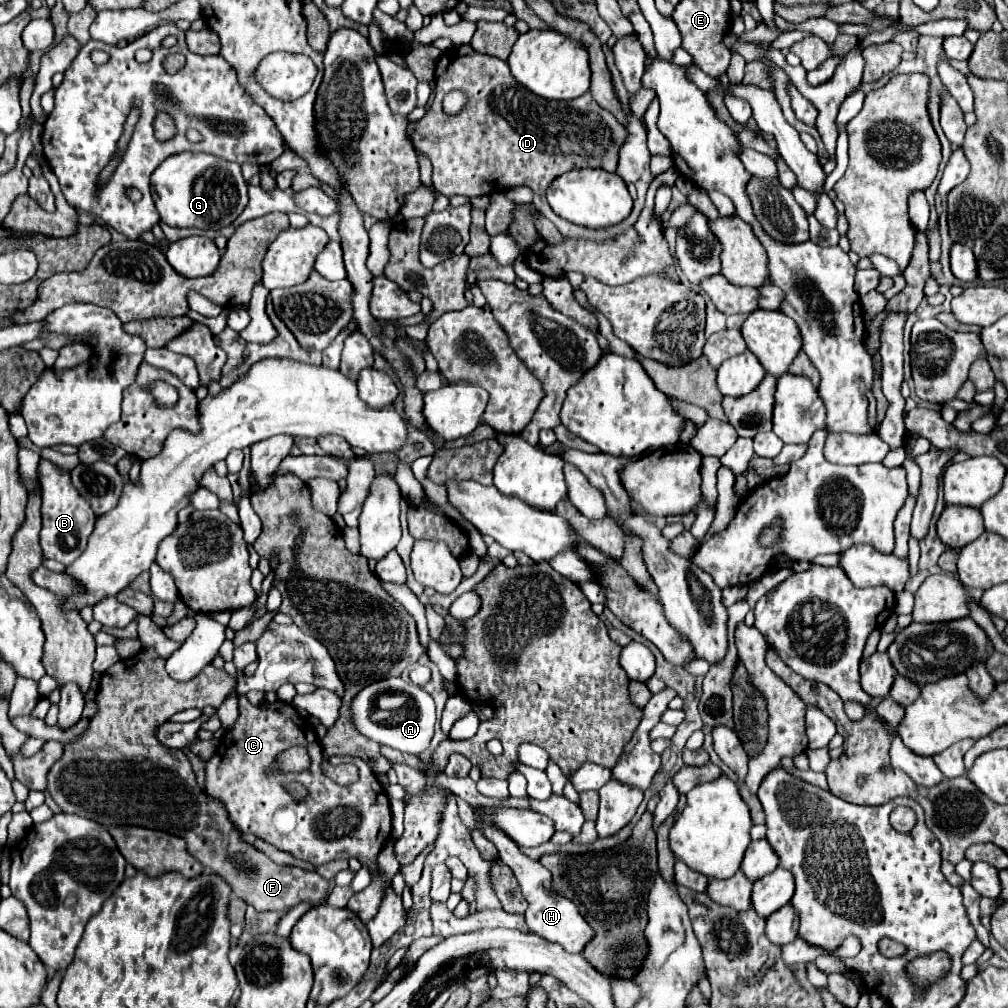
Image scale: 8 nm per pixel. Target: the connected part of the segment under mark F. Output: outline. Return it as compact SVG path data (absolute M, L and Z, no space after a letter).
M142 648L136 656L126 658L110 666L100 680L100 690L96 694L98 714L90 720L90 728L84 738L64 748L62 760L58 760L48 772L48 792L62 808L62 812L78 814L100 822L102 826L142 826L152 830L162 830L174 836L180 836L188 844L188 852L210 872L218 874L228 882L232 892L242 898L246 904L254 906L258 912L268 910L288 910L300 902L320 904L324 902L324 888L328 880L322 878L316 870L302 870L298 866L278 866L268 856L258 852L254 846L248 846L240 840L240 832L228 820L224 806L208 798L204 790L198 788L192 766L180 750L170 750L154 738L154 728L164 724L172 714L190 708L202 709L205 706L219 706L236 690L236 678L206 666L188 682L178 682L168 676L164 668L166 660L156 656L154 648Z

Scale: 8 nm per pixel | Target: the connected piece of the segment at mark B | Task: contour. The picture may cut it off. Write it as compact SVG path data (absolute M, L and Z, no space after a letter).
M42 460L40 468L40 484L42 484L42 530L40 530L40 546L44 558L52 558L70 566L86 548L88 536L94 530L96 514L90 504L80 496L80 492L72 486L70 472L58 468L50 460Z

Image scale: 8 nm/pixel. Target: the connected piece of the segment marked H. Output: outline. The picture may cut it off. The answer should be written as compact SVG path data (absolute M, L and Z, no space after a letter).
M484 824L482 828L482 834L494 842L494 846L498 848L498 854L500 854L500 860L514 872L518 884L520 884L520 890L522 890L522 896L528 900L528 910L526 910L526 924L530 928L530 932L534 932L536 936L548 940L548 942L556 942L560 944L564 950L568 950L570 954L572 952L582 952L584 946L588 944L588 938L592 938L592 928L586 924L586 920L580 916L578 908L564 896L560 894L554 894L550 890L550 872L536 860L530 860L528 856L524 856L520 852L520 848L516 846L516 842L512 842L512 838L508 838L508 834L504 834L502 830L496 830L496 826L492 824Z

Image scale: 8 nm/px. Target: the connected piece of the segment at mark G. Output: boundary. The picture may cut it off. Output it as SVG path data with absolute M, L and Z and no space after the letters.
M180 152L170 156L152 174L152 194L160 220L178 228L212 228L220 230L232 224L248 204L248 186L240 166L204 152Z

